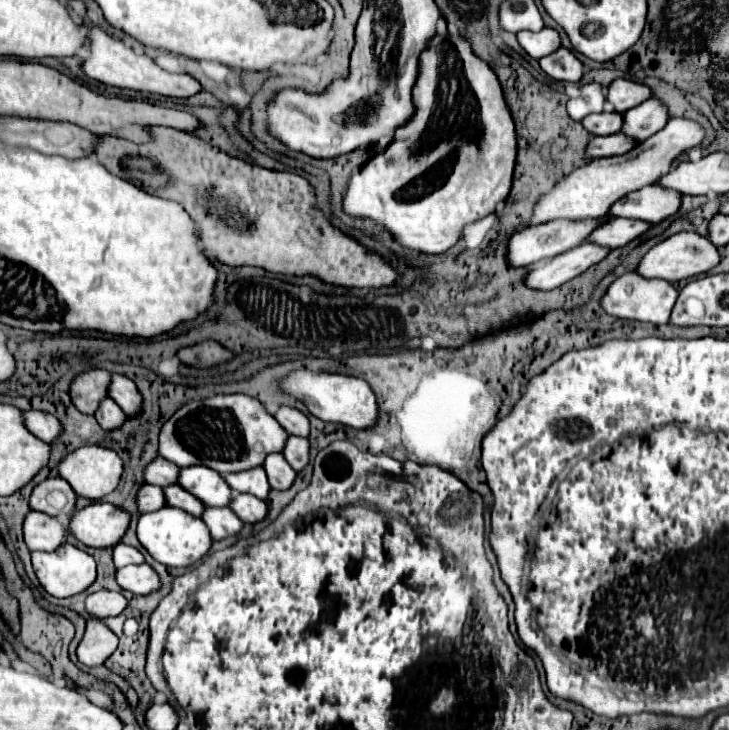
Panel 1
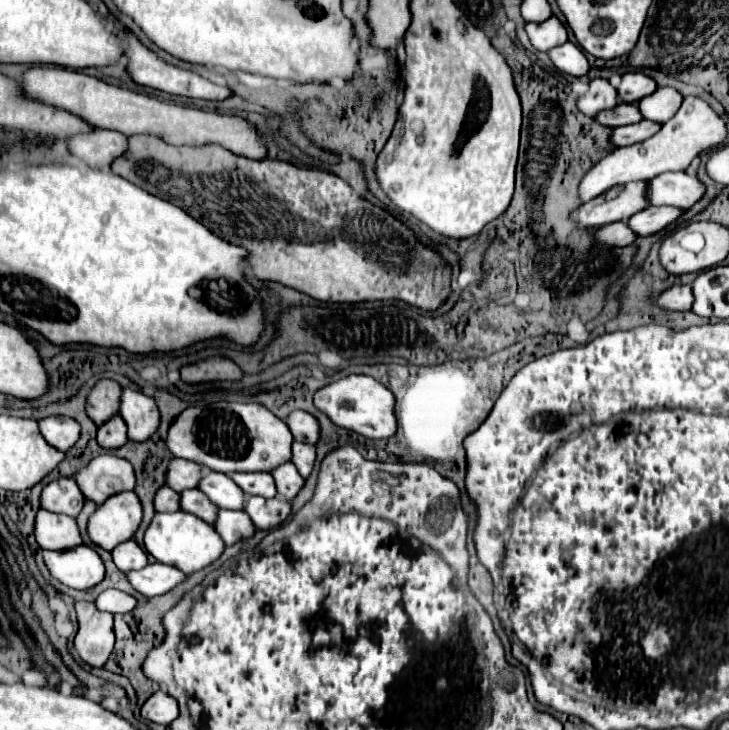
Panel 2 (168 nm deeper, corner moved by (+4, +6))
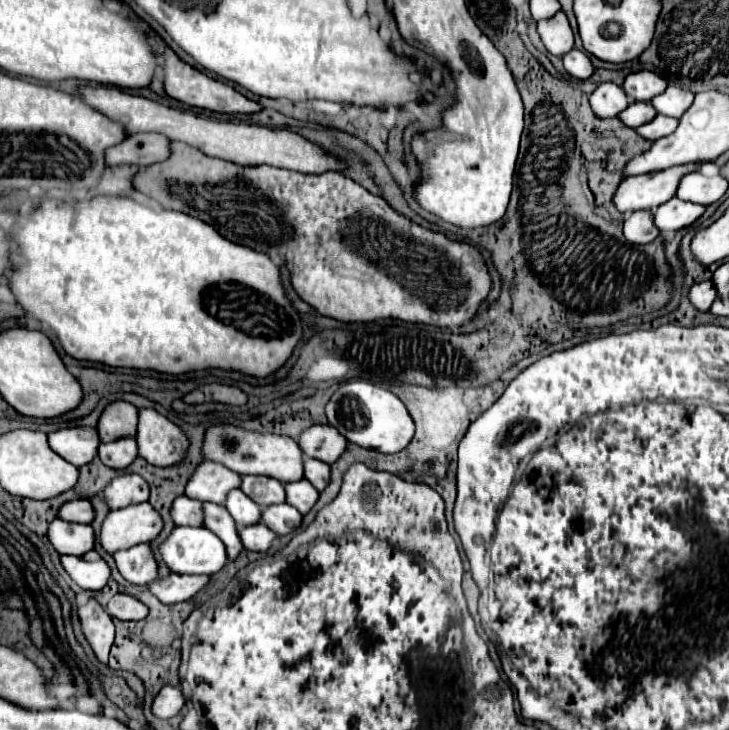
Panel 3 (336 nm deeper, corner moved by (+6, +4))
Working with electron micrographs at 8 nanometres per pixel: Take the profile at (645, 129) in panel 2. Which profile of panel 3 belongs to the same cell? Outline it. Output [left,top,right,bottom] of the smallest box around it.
[638,114,678,140]

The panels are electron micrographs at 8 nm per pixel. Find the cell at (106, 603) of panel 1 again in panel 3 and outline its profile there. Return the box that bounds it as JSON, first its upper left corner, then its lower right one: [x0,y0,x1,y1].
[106,594,148,620]

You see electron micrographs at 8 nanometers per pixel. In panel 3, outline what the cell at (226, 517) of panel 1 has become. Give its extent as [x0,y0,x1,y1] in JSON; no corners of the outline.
[240,524,278,552]

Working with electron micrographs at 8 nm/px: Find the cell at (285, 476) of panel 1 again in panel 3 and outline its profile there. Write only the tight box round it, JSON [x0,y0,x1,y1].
[284,478,318,514]

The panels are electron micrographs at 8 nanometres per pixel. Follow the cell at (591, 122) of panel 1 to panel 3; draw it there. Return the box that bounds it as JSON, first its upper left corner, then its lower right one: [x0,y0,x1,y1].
[618,102,658,128]

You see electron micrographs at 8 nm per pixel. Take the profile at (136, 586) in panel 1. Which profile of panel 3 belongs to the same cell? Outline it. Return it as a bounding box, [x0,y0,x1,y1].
[148,574,210,604]

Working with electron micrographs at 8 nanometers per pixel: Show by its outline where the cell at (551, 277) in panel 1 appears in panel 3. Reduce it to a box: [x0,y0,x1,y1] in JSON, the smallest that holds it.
[624,210,660,244]

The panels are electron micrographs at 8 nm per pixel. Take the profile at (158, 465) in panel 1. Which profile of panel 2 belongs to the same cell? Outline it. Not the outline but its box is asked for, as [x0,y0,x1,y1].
[164,458,202,492]

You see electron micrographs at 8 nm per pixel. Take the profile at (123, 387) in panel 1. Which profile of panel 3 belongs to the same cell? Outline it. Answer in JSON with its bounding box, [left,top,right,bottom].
[138,408,190,468]

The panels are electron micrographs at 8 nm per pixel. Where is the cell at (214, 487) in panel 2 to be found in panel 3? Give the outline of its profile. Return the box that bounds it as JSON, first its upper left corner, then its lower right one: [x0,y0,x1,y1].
[226,490,262,528]

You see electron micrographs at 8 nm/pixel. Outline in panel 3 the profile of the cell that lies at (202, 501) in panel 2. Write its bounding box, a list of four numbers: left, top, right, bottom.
[204,502,244,562]

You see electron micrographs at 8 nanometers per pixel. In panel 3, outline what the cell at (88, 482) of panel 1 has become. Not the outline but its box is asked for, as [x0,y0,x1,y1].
[102,474,150,510]

